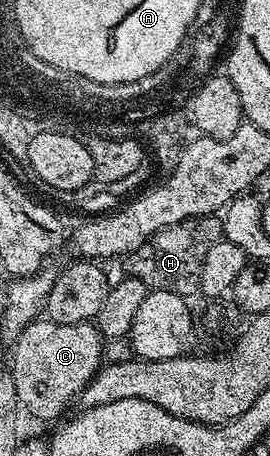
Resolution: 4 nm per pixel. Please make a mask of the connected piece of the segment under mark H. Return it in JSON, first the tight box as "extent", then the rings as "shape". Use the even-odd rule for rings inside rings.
{"extent":[123,216,222,296],"shape":[[[216,216],[187,218],[173,226],[162,228],[152,234],[138,248],[134,248],[123,259],[123,273],[130,278],[142,280],[149,290],[173,290],[175,294],[188,296],[197,289],[200,281],[202,260],[215,242],[221,241],[222,222]]]}

